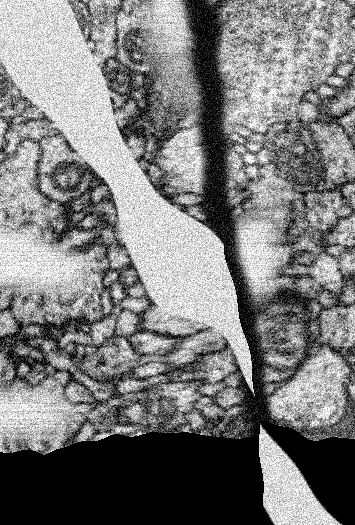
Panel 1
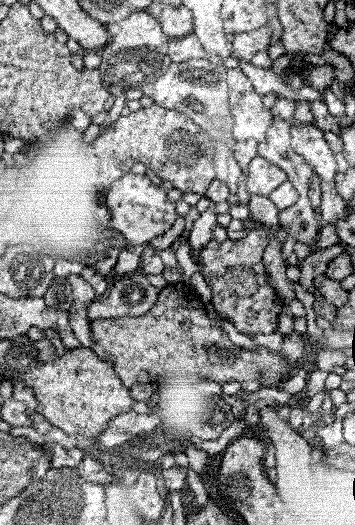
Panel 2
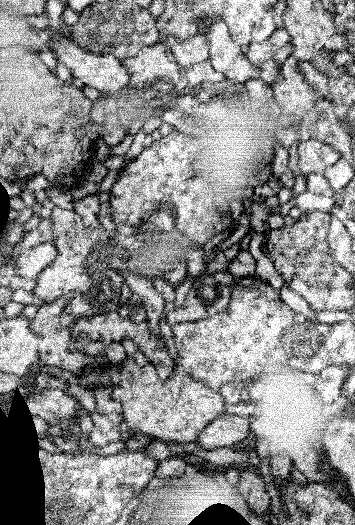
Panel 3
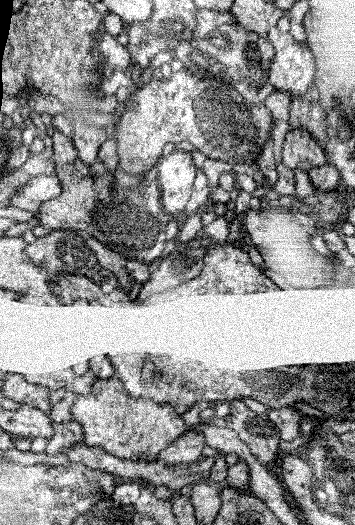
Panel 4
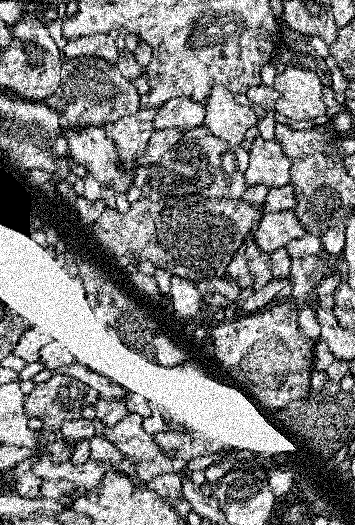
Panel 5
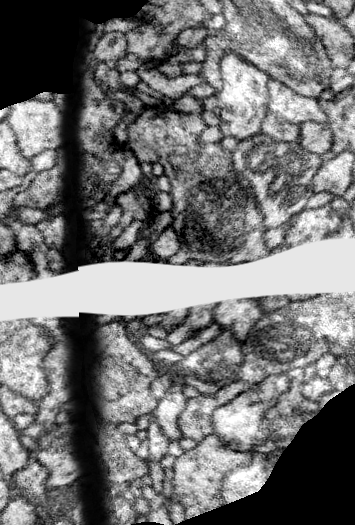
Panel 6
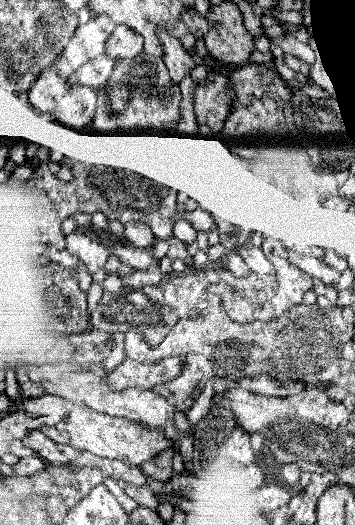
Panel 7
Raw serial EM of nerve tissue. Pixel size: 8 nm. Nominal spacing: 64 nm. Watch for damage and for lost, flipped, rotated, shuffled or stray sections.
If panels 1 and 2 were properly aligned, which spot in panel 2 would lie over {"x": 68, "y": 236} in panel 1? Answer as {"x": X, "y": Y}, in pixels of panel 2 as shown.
{"x": 189, "y": 286}

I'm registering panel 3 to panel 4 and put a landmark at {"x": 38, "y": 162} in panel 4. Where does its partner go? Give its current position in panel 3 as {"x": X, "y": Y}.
{"x": 36, "y": 233}

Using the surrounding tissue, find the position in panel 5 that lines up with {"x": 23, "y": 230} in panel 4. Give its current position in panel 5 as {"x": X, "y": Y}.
{"x": 17, "y": 382}

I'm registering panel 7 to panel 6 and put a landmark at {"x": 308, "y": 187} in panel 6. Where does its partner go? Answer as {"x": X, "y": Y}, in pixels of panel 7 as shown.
{"x": 170, "y": 79}

